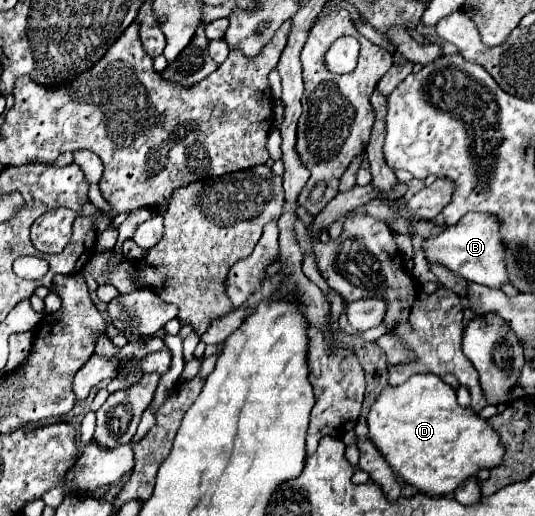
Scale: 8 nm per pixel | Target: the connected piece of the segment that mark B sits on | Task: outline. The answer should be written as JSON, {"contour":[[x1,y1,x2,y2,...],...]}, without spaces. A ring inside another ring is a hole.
{"contour":[[466,214,454,226,446,226,438,236,424,238,420,248,428,264,442,264,448,270,464,276,468,282,476,282,488,288,498,288,508,282,508,272,504,264,504,244,500,240,500,224,490,214]]}

